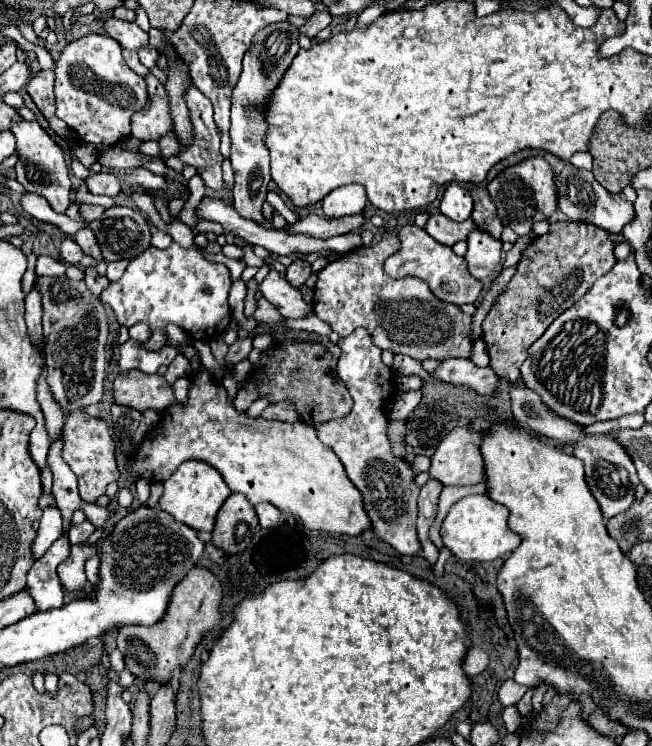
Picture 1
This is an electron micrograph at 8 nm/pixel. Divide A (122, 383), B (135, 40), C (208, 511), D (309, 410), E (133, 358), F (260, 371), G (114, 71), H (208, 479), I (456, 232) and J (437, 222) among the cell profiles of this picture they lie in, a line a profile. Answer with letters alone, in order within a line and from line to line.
A
B
C H
D F
E
G
I J

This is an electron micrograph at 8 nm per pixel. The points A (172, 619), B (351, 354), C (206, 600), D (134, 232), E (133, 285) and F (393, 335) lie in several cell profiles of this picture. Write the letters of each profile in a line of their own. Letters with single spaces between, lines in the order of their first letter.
A C
B
D
E
F

